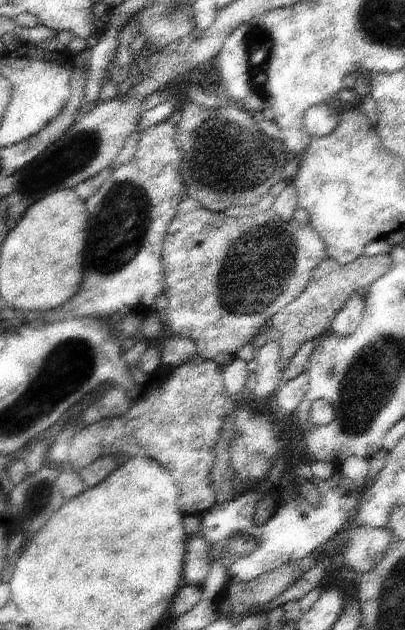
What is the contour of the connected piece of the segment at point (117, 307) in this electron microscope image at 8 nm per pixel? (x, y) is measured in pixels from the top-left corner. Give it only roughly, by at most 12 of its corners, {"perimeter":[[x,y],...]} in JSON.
{"perimeter":[[177,127],[141,133],[85,201],[83,283],[25,323],[117,317],[165,293]]}

